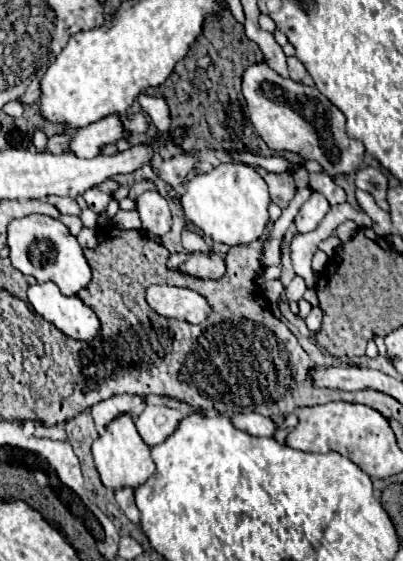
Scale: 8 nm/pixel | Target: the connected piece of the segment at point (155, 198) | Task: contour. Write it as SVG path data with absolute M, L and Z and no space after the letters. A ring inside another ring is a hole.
M145 192L137 198L137 212L143 222L143 232L149 236L163 236L171 230L169 204L157 192Z

